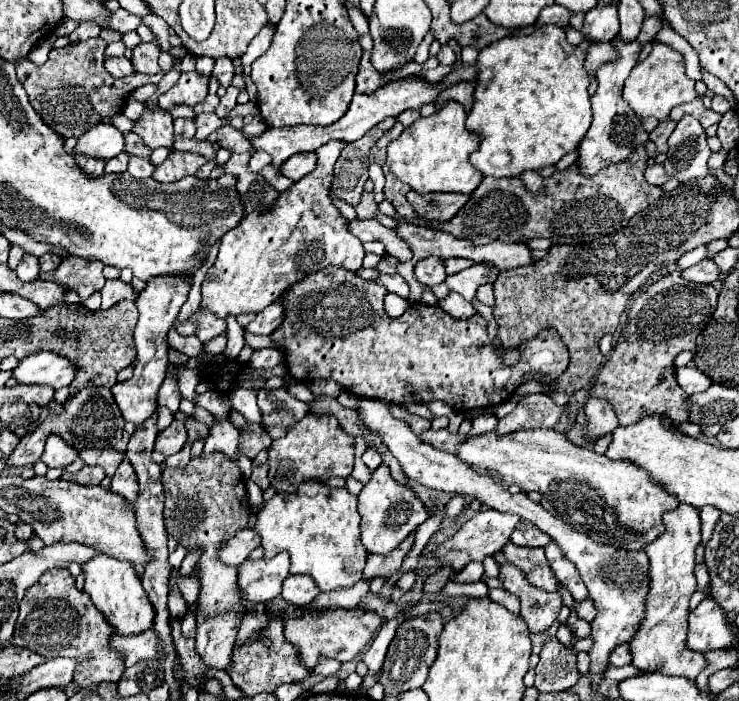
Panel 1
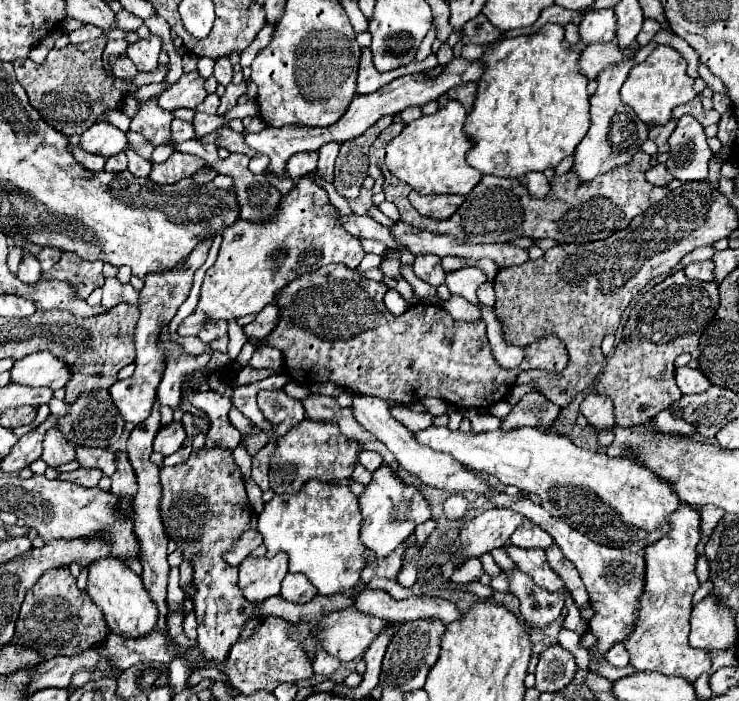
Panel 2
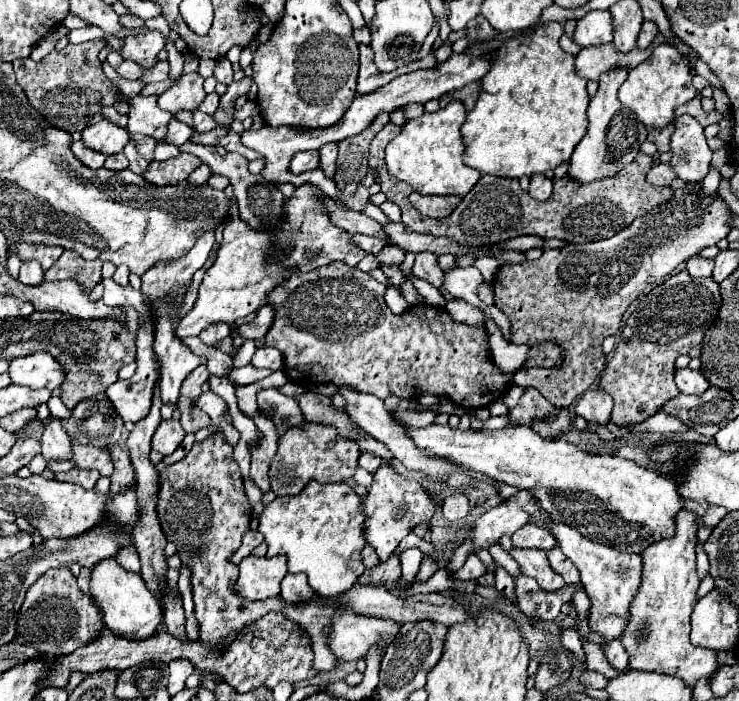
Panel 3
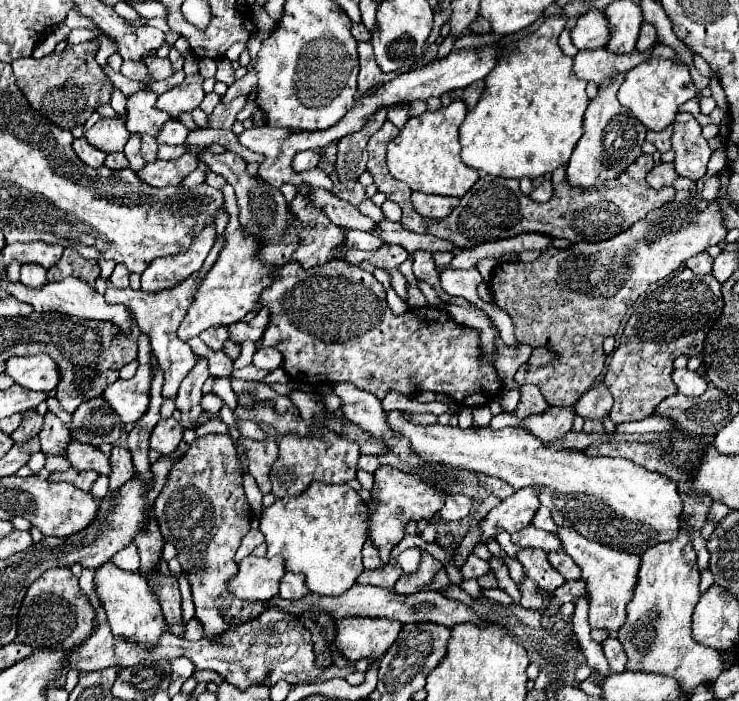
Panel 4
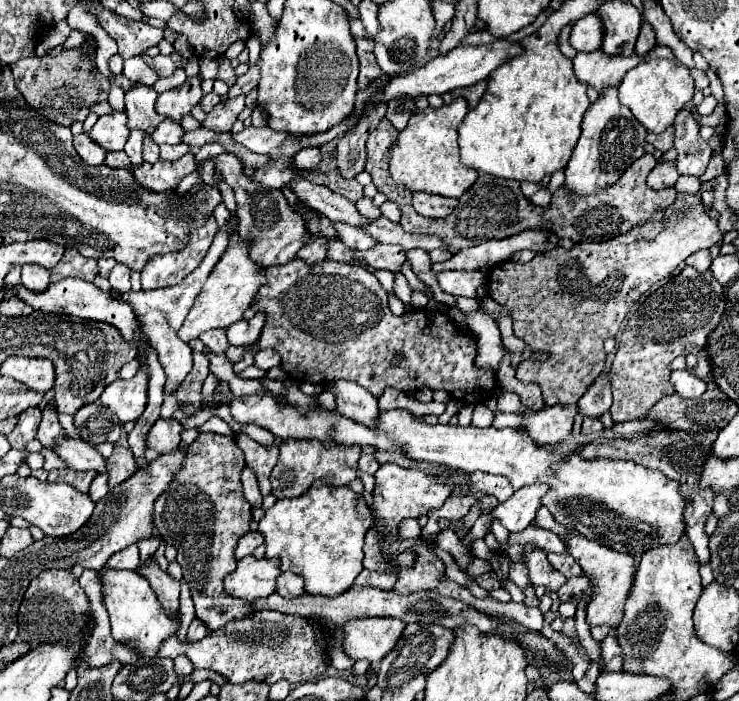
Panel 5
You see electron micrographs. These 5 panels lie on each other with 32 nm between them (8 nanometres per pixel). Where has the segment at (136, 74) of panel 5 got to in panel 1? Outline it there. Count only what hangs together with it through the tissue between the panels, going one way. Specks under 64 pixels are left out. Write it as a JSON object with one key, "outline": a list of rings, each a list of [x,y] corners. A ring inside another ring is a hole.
{"outline":[[[120,56],[120,58],[108,58],[104,62],[106,70],[114,76],[114,78],[124,78],[124,76],[132,76],[134,74],[134,66],[132,62],[126,58],[126,56]]]}

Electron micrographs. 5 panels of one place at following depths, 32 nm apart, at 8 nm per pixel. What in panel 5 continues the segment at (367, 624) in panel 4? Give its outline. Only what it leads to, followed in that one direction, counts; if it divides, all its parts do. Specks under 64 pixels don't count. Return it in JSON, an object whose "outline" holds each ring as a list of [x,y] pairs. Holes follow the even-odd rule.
{"outline":[[[362,618],[362,620],[352,620],[344,626],[344,652],[352,660],[362,660],[366,658],[370,664],[380,662],[394,646],[396,640],[400,640],[406,624],[402,620],[392,620],[392,618]]]}

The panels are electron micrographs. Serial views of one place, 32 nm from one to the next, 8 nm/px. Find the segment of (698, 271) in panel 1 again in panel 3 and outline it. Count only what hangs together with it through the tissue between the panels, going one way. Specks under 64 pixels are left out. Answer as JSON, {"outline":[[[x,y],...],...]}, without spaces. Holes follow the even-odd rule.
{"outline":[[[694,256],[694,258],[686,260],[686,270],[688,270],[690,276],[694,276],[694,278],[712,276],[712,268],[714,268],[714,260],[712,260],[712,258]]]}

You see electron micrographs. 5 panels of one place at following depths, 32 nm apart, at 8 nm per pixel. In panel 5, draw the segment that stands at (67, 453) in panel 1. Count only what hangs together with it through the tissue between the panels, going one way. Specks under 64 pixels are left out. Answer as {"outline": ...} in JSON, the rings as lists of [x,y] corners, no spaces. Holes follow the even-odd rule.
{"outline":[[[46,404],[42,408],[42,420],[38,426],[38,440],[42,442],[42,446],[52,448],[54,446],[54,438],[58,436],[66,436],[60,422],[58,422],[58,412],[52,404]]]}

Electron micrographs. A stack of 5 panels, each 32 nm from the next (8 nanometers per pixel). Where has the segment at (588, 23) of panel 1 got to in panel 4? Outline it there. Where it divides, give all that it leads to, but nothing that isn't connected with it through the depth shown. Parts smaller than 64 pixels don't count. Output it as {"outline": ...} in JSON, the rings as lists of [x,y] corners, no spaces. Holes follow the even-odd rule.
{"outline":[[[590,10],[578,18],[572,28],[572,44],[578,50],[596,50],[602,48],[608,40],[608,22],[602,12]]]}

